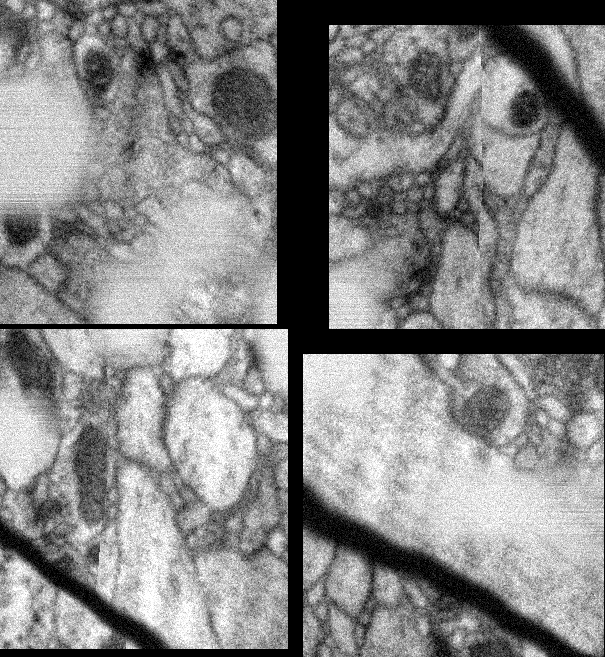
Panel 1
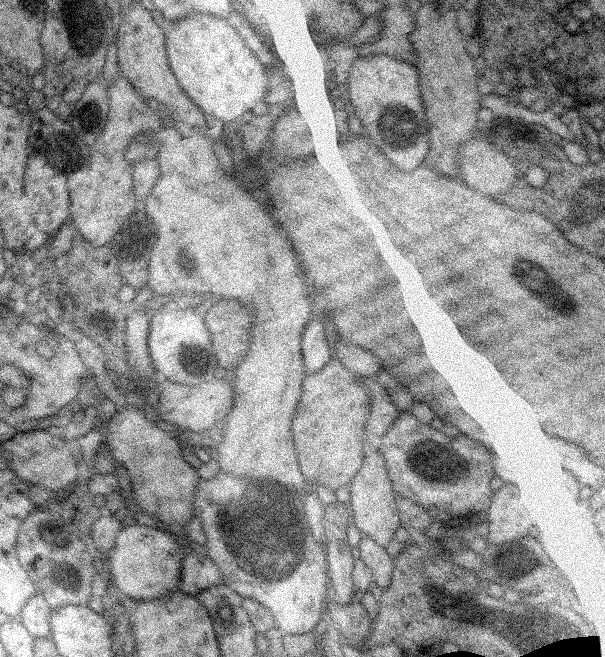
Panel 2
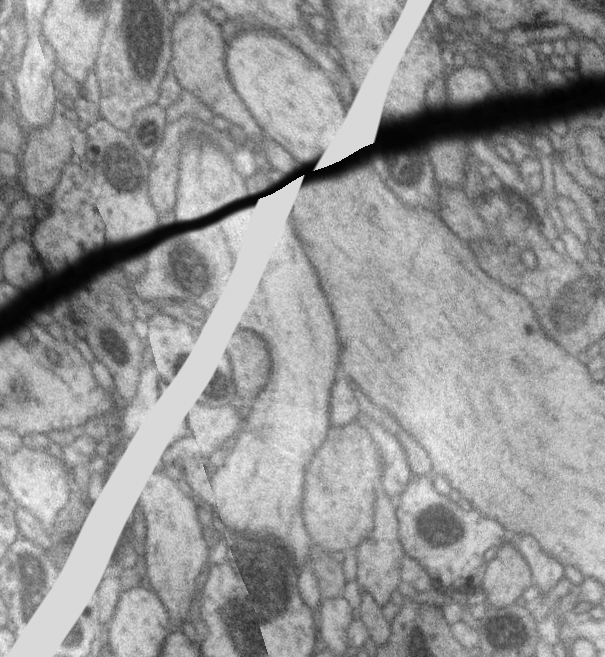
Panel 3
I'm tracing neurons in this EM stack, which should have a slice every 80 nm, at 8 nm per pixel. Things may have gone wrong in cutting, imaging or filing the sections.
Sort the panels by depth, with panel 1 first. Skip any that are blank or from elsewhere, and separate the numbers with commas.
1, 3, 2

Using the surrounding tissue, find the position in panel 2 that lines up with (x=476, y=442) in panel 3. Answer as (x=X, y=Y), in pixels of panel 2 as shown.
(x=495, y=355)

